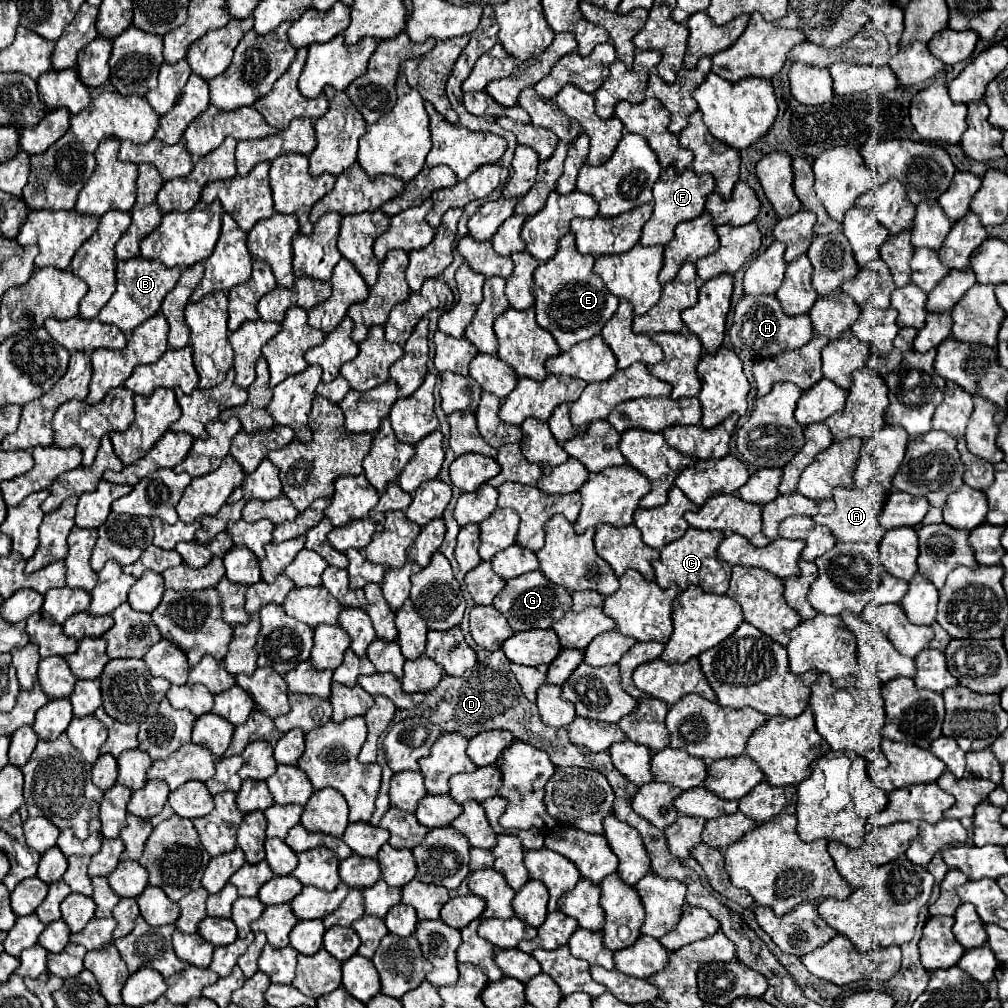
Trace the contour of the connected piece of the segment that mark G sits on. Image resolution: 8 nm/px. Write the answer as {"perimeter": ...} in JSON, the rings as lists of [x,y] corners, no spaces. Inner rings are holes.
{"perimeter":[[[541,571],[525,573],[515,579],[509,579],[505,589],[495,597],[493,607],[501,611],[507,623],[515,631],[529,631],[529,629],[551,629],[551,625],[561,619],[571,609],[571,595],[567,589],[549,581]]]}

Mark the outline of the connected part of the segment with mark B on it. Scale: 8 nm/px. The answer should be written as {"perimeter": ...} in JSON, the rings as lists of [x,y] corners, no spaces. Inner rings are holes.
{"perimeter":[[[133,257],[127,261],[117,263],[117,291],[109,299],[109,303],[99,311],[99,321],[107,325],[121,327],[123,333],[133,331],[137,325],[141,325],[145,319],[157,315],[161,309],[163,297],[177,285],[181,275],[179,267],[167,269],[159,261],[147,261],[143,257]]]}

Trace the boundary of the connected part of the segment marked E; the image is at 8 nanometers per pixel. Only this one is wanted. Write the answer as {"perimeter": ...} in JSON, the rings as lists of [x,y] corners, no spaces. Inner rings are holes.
{"perimeter":[[[567,233],[559,239],[555,257],[539,265],[533,273],[531,289],[535,295],[537,323],[555,337],[561,351],[567,351],[575,343],[599,335],[619,305],[619,299],[609,293],[601,277],[593,271],[593,261],[593,255],[581,255],[577,251],[573,233]]]}

